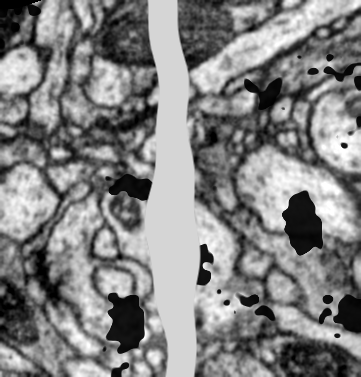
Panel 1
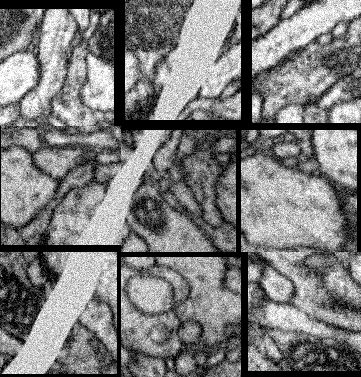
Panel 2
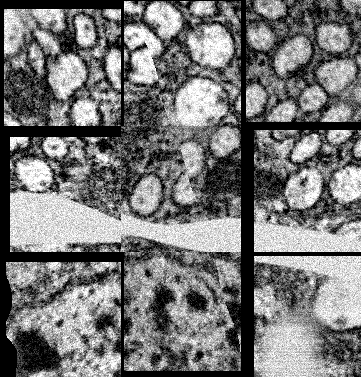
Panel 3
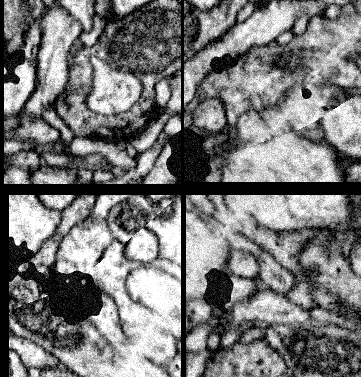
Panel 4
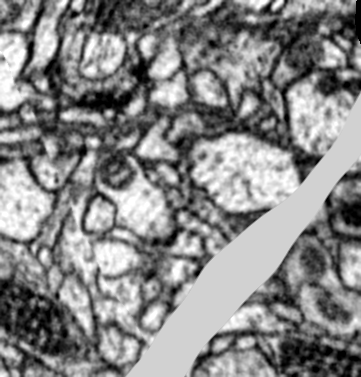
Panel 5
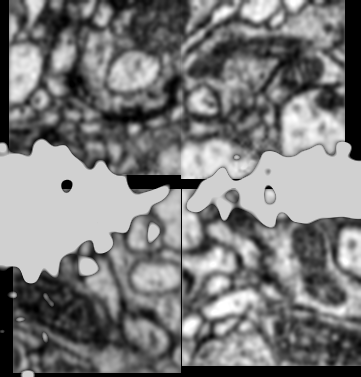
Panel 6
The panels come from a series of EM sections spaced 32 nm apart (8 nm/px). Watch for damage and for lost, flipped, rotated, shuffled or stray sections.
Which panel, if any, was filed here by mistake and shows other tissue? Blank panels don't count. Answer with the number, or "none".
3

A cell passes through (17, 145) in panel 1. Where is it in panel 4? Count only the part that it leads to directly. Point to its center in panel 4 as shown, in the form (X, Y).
(27, 160)

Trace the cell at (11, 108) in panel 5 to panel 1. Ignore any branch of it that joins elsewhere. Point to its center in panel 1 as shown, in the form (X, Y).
(16, 74)

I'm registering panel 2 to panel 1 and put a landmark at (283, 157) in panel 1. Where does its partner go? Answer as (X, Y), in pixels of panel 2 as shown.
(278, 168)

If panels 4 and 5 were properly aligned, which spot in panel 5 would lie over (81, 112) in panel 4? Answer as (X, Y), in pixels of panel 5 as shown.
(72, 79)

